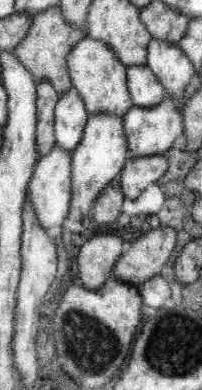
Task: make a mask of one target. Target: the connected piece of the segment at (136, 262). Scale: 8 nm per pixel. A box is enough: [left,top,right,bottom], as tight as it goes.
[111,227,176,284]

